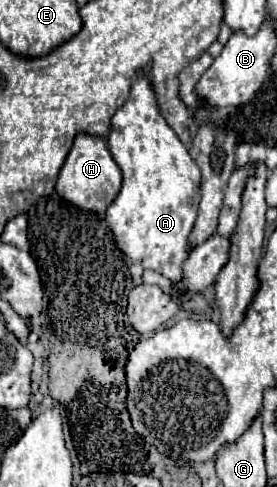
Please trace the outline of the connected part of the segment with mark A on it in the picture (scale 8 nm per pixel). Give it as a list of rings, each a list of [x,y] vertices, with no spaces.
[[[147,77],[137,79],[131,85],[131,93],[123,107],[111,117],[111,131],[107,137],[107,147],[115,159],[115,163],[123,171],[123,187],[115,201],[107,209],[105,221],[109,223],[117,247],[131,259],[141,263],[145,269],[153,269],[173,283],[181,281],[181,267],[189,255],[189,235],[193,231],[193,223],[197,217],[199,205],[199,187],[201,187],[201,171],[197,163],[191,159],[187,147],[179,141],[175,131],[165,123],[165,117],[159,111],[157,95]]]

